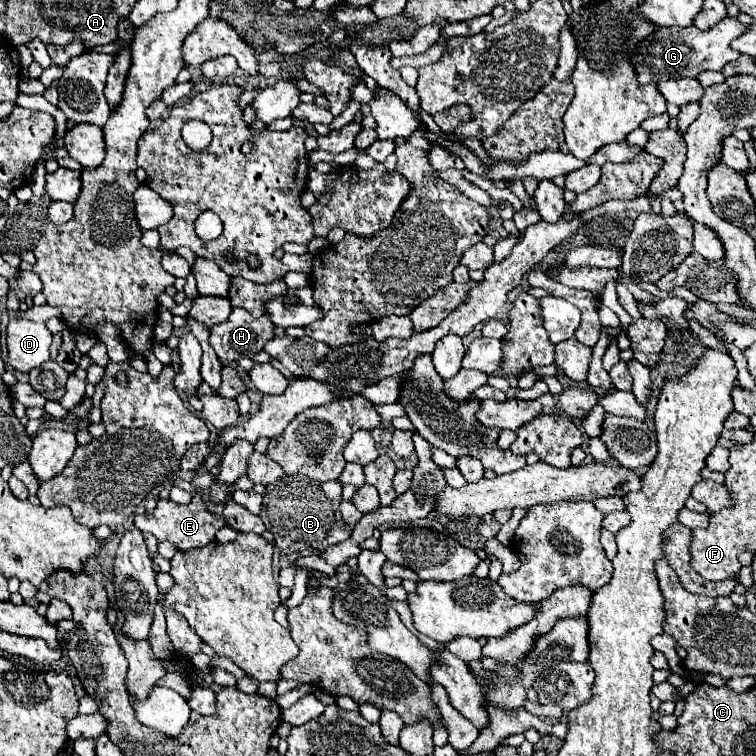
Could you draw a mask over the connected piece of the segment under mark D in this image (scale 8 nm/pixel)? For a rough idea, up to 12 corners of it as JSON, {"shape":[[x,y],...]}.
{"shape":[[8,324],[8,362],[30,372],[50,358],[46,324]]}

